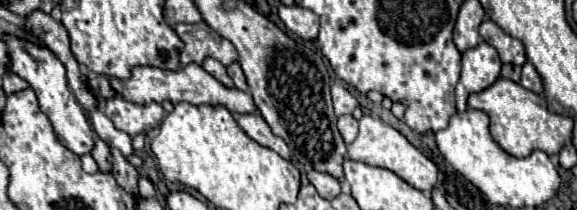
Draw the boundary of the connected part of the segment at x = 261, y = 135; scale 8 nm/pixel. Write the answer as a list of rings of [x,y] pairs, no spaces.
[[[241,114],[241,116],[237,118],[237,124],[243,128],[243,132],[245,132],[249,138],[253,138],[255,142],[259,142],[261,146],[275,150],[275,152],[281,154],[285,160],[291,160],[291,158],[293,158],[293,154],[291,154],[289,146],[285,144],[285,140],[279,138],[279,136],[275,136],[275,134],[271,132],[271,128],[267,126],[267,122],[265,122],[259,114]]]

